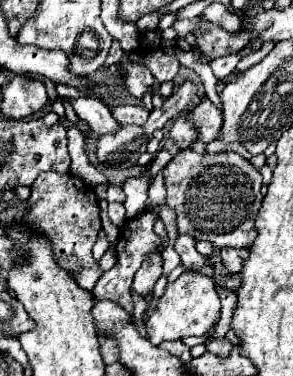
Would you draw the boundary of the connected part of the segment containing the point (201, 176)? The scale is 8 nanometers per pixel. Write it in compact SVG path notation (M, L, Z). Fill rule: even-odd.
M183 150L163 172L167 180L167 206L177 212L179 234L193 234L195 240L207 240L215 248L251 246L251 240L255 240L255 216L263 202L257 168L235 152L195 154L193 150Z

